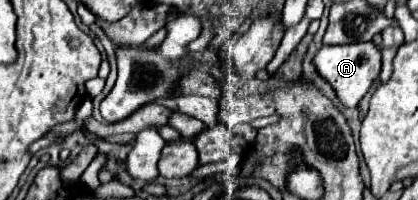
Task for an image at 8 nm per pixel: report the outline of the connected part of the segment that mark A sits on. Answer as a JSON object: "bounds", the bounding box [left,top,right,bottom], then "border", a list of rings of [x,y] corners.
{"bounds":[313,42,381,108],"border":[[[355,42],[355,44],[341,44],[341,46],[321,46],[321,50],[313,58],[313,66],[323,80],[331,84],[339,102],[347,108],[355,108],[361,98],[371,88],[373,80],[379,76],[381,70],[381,50],[373,42]]]}

